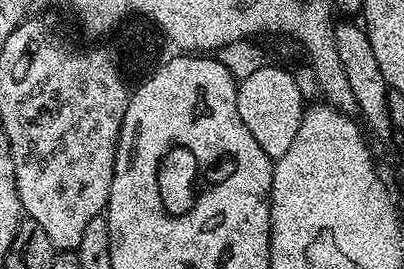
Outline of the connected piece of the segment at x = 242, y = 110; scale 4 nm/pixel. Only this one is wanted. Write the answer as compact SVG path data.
M266 64L250 76L240 79L237 87L237 111L259 146L269 158L279 159L291 148L302 124L305 111L303 94L292 74L279 66Z

